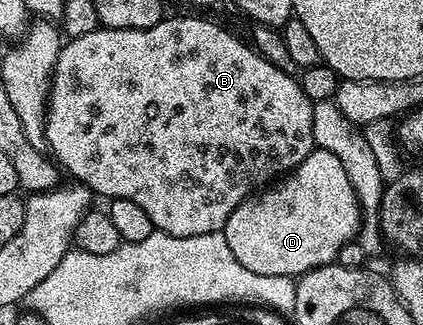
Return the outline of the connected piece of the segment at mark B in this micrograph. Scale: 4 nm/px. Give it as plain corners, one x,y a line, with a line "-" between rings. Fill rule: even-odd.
174,16
164,18
156,26
151,28
141,28
140,30
124,30
123,28
104,28
98,27
92,34
84,34
67,39
62,45
62,53
58,59
58,64
54,67
54,78
50,86
50,94
46,106
46,148
52,153
53,159
57,161
63,169
66,168
71,172
73,179
79,184
84,184
91,192
106,196
110,200
119,200
120,198
128,198
128,202
136,202
136,206
141,206
148,214
148,218
152,218
155,229
159,232
167,232
170,236
176,238
188,238
189,236
199,236
200,234
208,234
209,232
222,232
225,223
228,222
229,215
232,214
238,206
240,206
247,197
251,195
259,186
266,186
271,183
279,174
286,174
291,169
295,169
298,164
304,162
304,158
308,158
308,154
315,149
315,142
312,134
312,116
314,105
304,92
299,81
293,75
285,73
284,70
278,69
268,61
247,41
241,40
238,36
233,36
228,29
222,24
217,24
214,20
205,20
202,16

